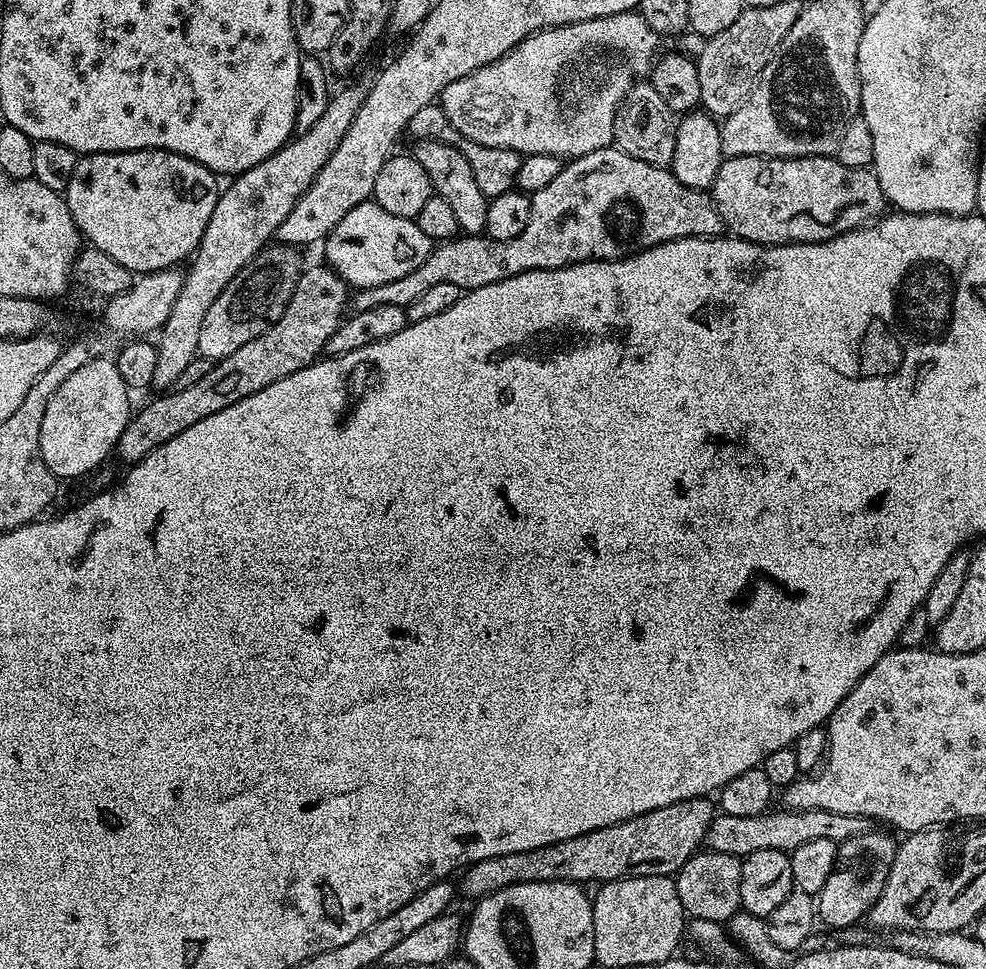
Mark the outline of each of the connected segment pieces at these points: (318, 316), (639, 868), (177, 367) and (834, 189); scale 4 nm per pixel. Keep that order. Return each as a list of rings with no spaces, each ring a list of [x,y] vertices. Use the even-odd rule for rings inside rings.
[[[319,263],[301,271],[294,294],[278,322],[246,342],[246,346],[238,346],[225,360],[213,363],[212,369],[194,386],[157,395],[160,397],[153,404],[129,419],[118,445],[118,456],[120,452],[125,465],[137,464],[147,452],[170,442],[170,438],[194,426],[194,422],[202,422],[202,418],[210,418],[210,414],[218,414],[218,410],[226,410],[226,406],[234,406],[234,402],[242,402],[242,398],[250,398],[266,386],[316,363],[350,304],[350,289],[344,279],[327,263]]]
[[[702,796],[662,806],[578,838],[566,838],[550,846],[538,846],[538,850],[502,854],[498,858],[469,864],[463,873],[464,881],[459,881],[458,888],[463,895],[465,892],[471,898],[479,898],[522,882],[567,880],[583,885],[587,880],[611,882],[625,876],[672,876],[705,843],[713,815],[713,801]]]
[[[367,83],[352,84],[337,96],[335,93],[328,101],[326,114],[322,114],[310,130],[299,133],[273,156],[258,162],[258,166],[241,172],[229,183],[232,184],[229,188],[221,191],[214,214],[210,214],[210,222],[202,234],[202,242],[184,272],[182,290],[178,290],[178,298],[174,298],[170,318],[166,318],[155,341],[158,363],[152,379],[153,389],[171,389],[186,365],[197,359],[198,333],[206,319],[206,310],[214,306],[214,298],[226,290],[230,278],[234,278],[234,274],[238,274],[238,270],[249,264],[263,248],[269,247],[278,226],[286,222],[286,214],[294,210],[298,198],[306,194],[322,166],[326,166],[334,150],[338,150],[338,142],[346,138],[346,130],[350,130],[362,102],[368,97],[368,90]]]
[[[730,156],[721,159],[710,195],[721,225],[731,235],[755,244],[817,244],[833,240],[844,232],[853,232],[875,221],[886,208],[875,171],[842,166],[842,162],[832,156],[803,156],[793,160],[777,156]]]

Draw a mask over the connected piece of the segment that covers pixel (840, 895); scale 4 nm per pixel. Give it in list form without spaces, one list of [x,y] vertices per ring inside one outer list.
[[[875,830],[860,832],[859,835],[844,840],[836,849],[834,870],[830,878],[826,878],[826,886],[822,886],[815,897],[819,923],[829,924],[832,928],[848,928],[859,920],[863,921],[874,902],[878,902],[882,886],[886,886],[897,847],[895,839],[892,841],[886,833]]]

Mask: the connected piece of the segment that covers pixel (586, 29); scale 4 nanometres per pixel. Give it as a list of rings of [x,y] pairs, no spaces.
[[[639,11],[543,28],[527,36],[517,48],[494,63],[474,70],[466,78],[450,82],[450,86],[440,93],[438,103],[444,109],[448,123],[454,125],[465,140],[491,148],[509,148],[524,156],[585,156],[613,143],[616,111],[629,90],[651,73],[661,51],[660,44],[662,37],[646,26]]]

